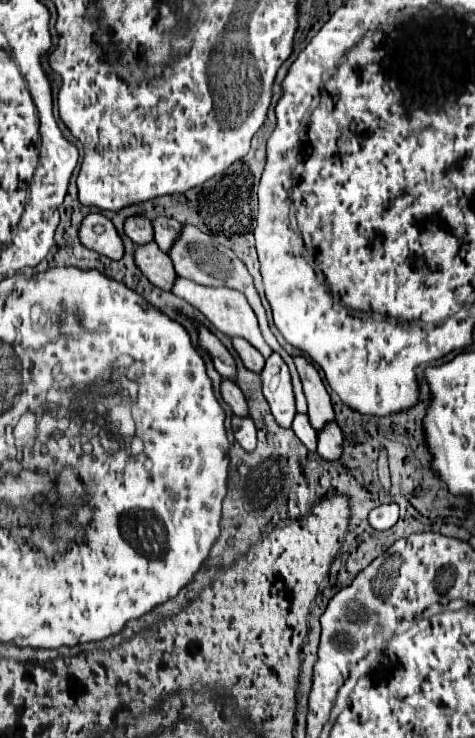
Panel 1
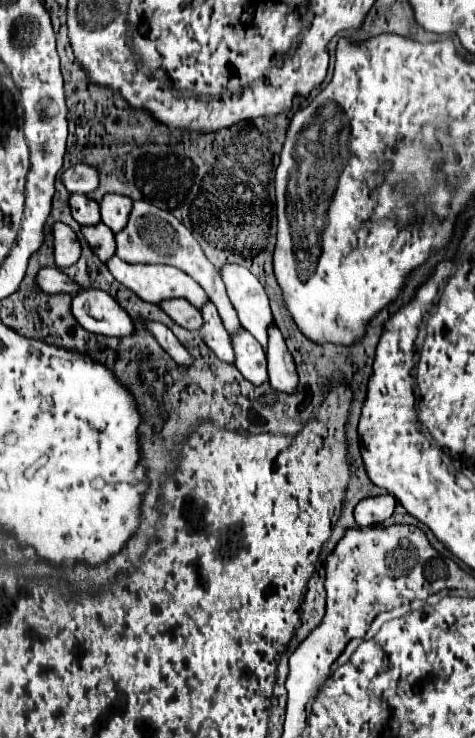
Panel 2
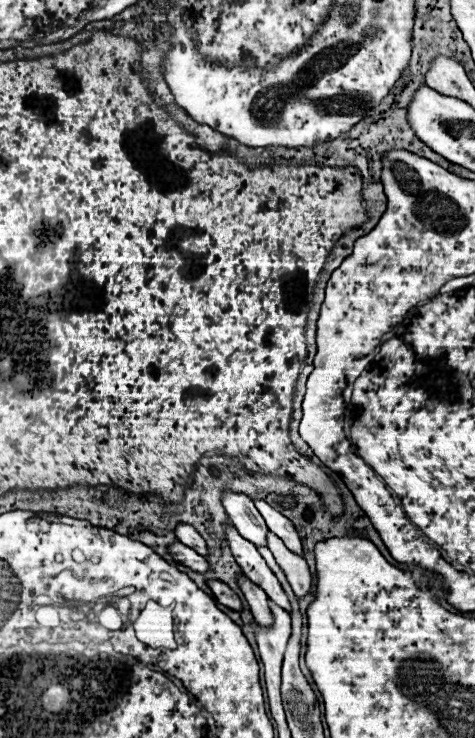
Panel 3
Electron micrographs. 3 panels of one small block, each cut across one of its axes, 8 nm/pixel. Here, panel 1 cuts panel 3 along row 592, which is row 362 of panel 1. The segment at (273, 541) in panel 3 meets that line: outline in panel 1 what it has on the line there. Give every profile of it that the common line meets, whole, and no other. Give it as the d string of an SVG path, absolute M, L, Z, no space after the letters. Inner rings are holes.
M302 356L294 358L294 364L298 368L298 374L302 378L304 384L304 394L308 400L308 416L310 416L310 424L316 430L322 430L328 422L334 420L334 408L332 408L332 400L328 398L328 392L322 384L322 378L318 374L318 370L306 362Z

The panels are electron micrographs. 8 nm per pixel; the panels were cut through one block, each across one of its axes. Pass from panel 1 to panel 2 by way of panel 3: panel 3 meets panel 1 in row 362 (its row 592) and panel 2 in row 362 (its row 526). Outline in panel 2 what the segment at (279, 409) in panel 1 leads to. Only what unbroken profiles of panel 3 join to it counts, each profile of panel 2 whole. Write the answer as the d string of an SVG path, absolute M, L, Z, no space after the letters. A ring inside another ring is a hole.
M208 302L204 308L202 308L202 316L204 316L204 326L202 326L202 338L204 342L208 344L208 348L224 362L228 364L234 364L234 348L232 348L232 340L230 340L230 334L226 332L222 320L220 320L220 314L216 310L216 306L212 302Z

